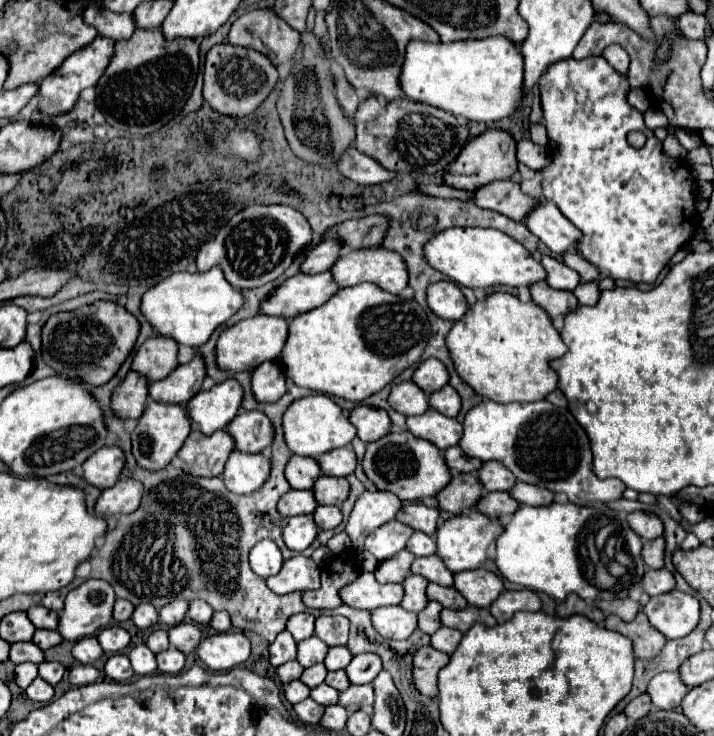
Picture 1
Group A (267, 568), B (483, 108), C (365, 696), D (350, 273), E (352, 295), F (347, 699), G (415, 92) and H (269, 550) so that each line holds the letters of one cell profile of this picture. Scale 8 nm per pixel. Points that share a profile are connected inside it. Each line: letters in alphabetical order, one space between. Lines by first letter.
A H
B G
C F
D
E

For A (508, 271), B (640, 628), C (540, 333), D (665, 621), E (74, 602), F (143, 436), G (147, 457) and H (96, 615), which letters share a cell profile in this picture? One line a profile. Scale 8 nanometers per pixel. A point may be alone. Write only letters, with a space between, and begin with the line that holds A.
A
B
C
D
E H
F G

